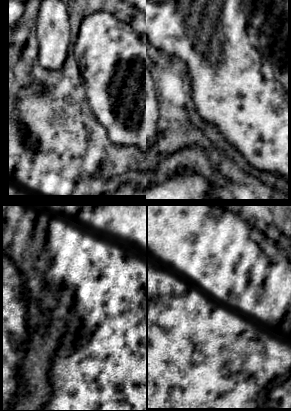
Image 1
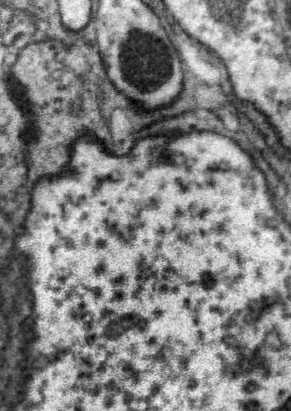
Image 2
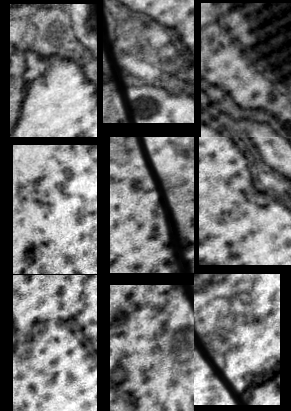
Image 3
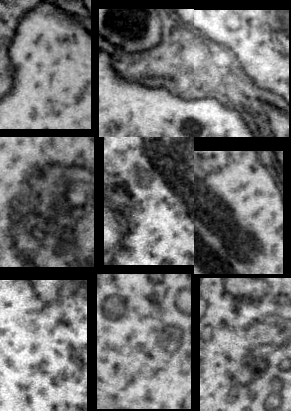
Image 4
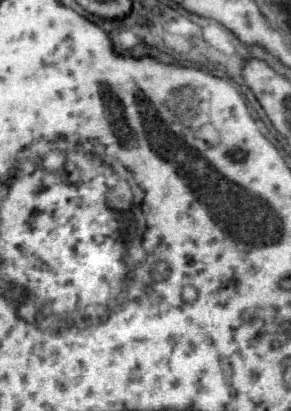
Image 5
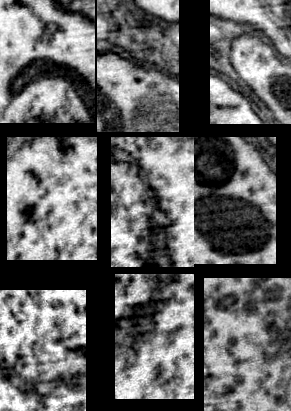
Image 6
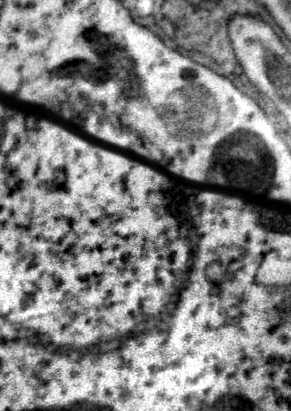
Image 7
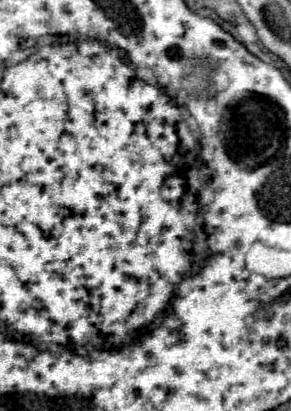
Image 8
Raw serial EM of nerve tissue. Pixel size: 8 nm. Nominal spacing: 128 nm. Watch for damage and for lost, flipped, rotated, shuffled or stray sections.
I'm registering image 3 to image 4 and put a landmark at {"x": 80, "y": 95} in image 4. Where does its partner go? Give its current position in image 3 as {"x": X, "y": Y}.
{"x": 71, "y": 106}

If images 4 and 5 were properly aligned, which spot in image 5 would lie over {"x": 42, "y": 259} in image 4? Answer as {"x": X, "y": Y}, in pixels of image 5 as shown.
{"x": 44, "y": 267}

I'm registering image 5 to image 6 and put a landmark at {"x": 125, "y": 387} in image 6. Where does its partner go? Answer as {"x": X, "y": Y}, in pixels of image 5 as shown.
{"x": 109, "y": 380}

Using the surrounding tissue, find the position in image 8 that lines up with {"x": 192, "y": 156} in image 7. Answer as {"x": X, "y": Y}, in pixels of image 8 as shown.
{"x": 203, "y": 119}

